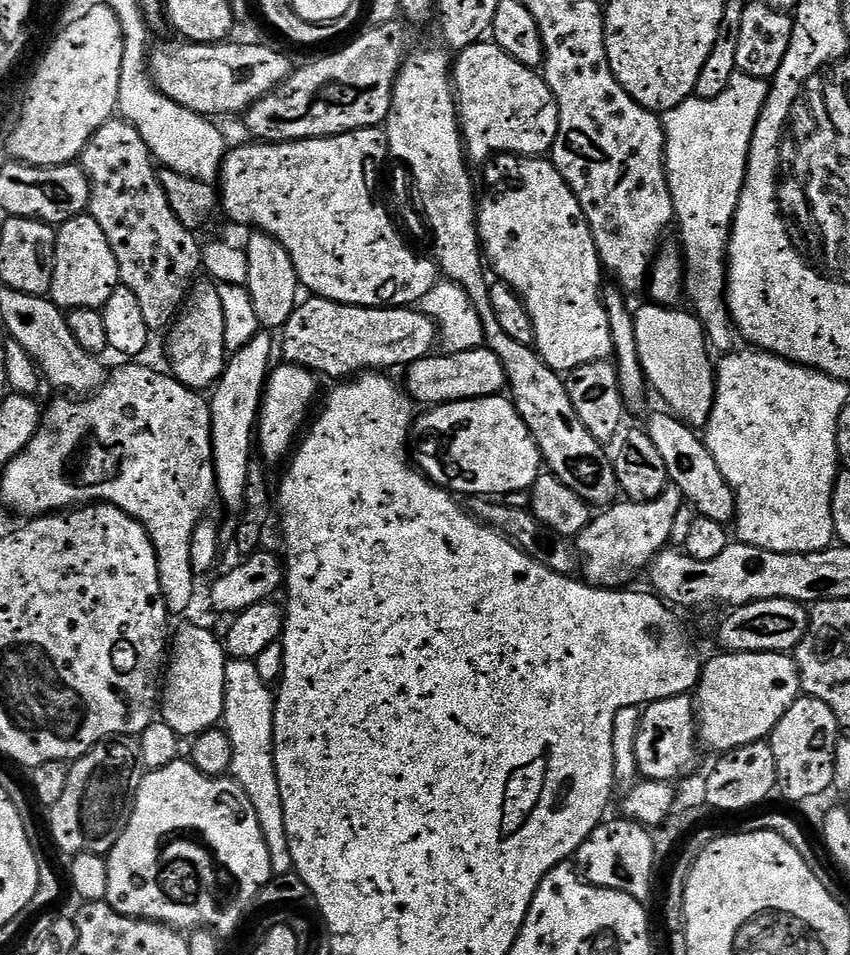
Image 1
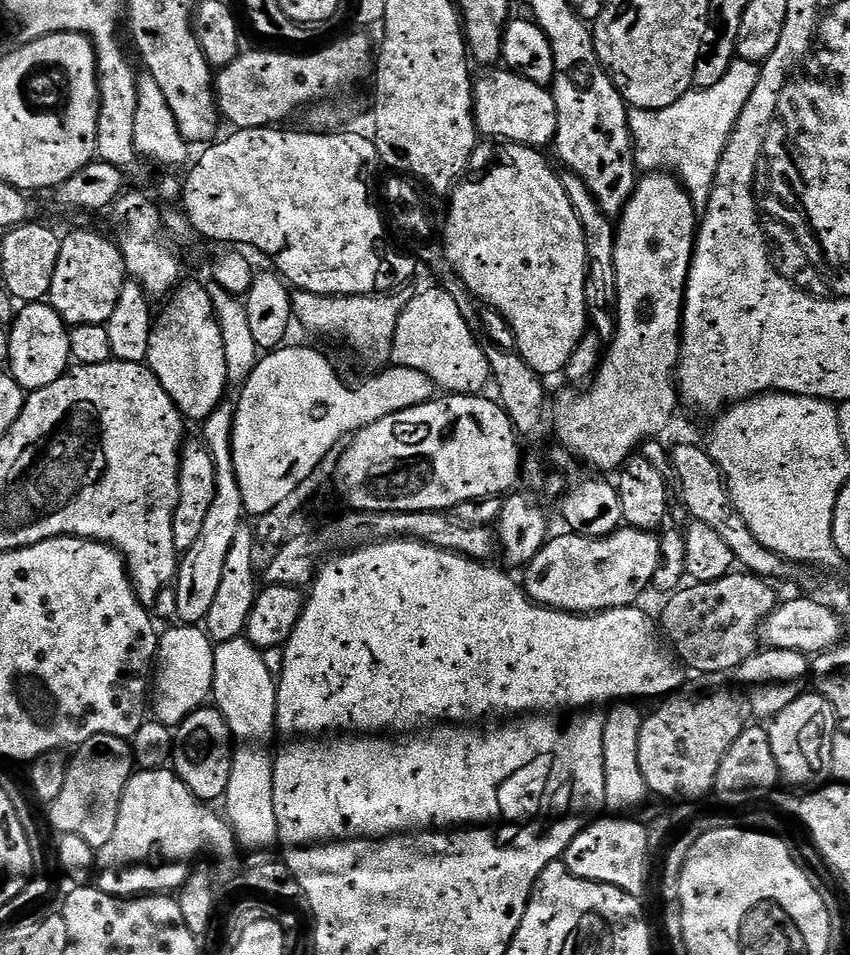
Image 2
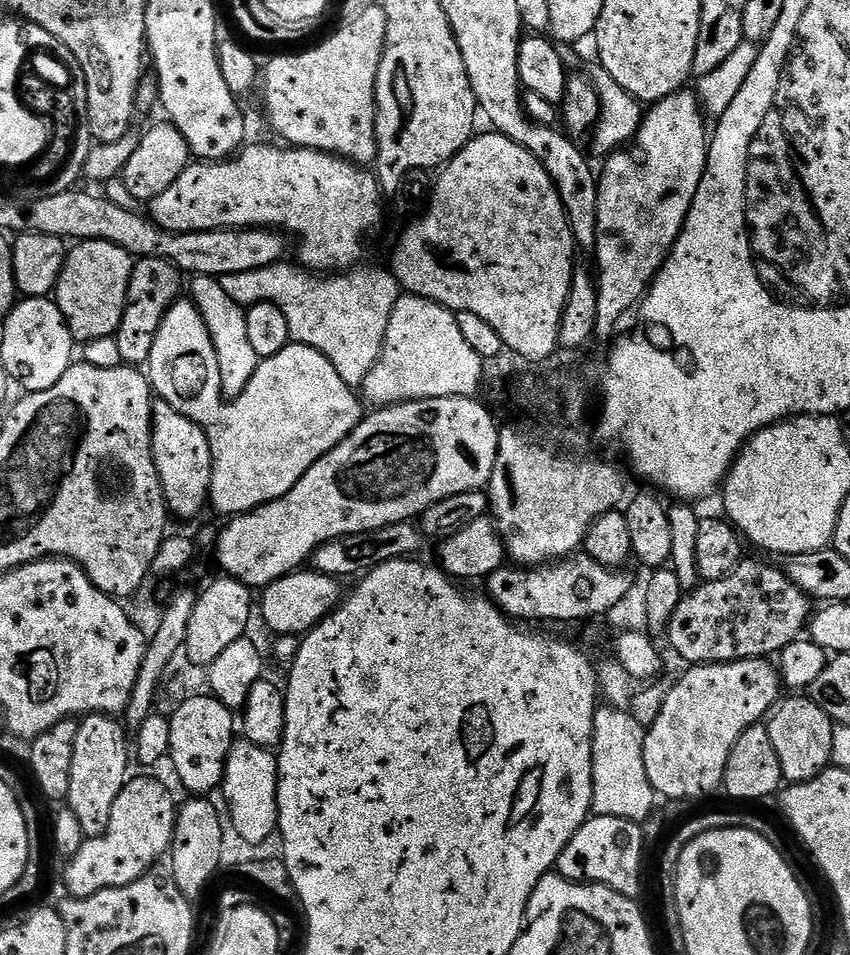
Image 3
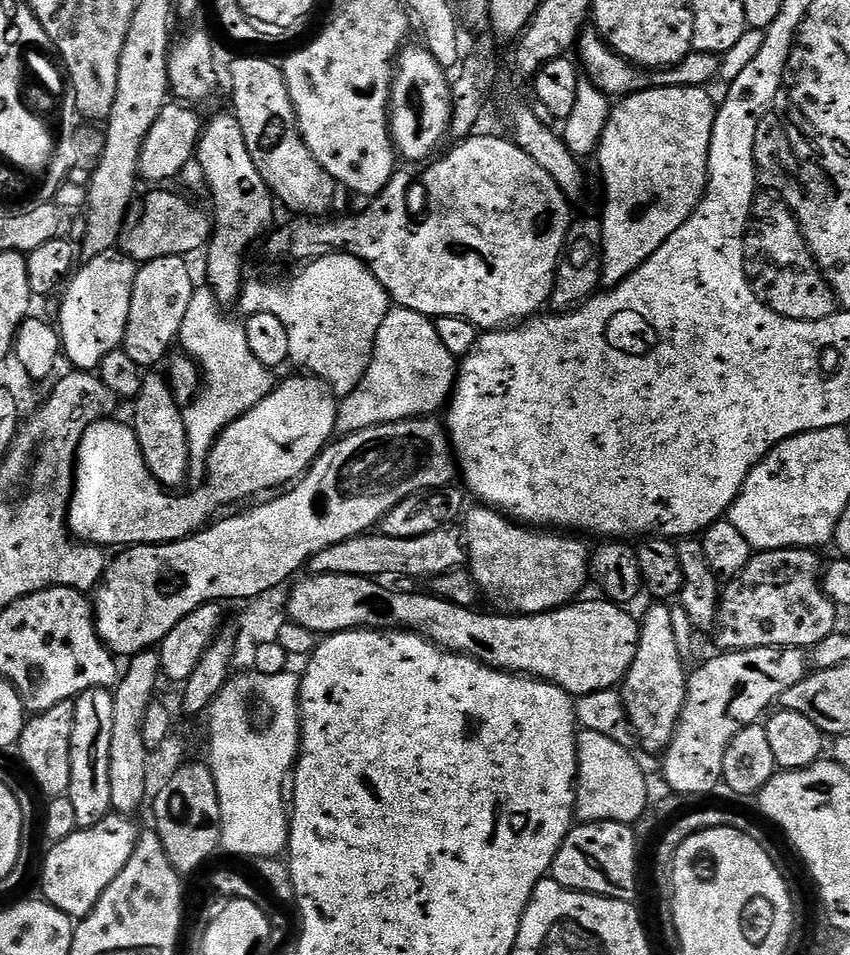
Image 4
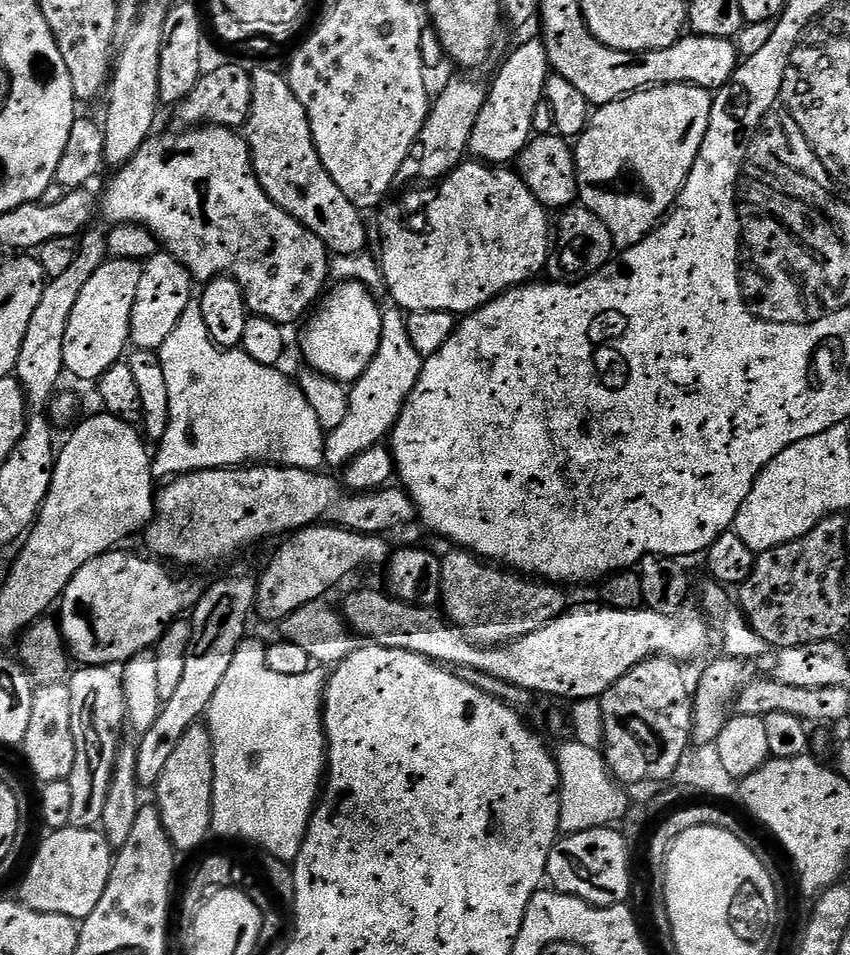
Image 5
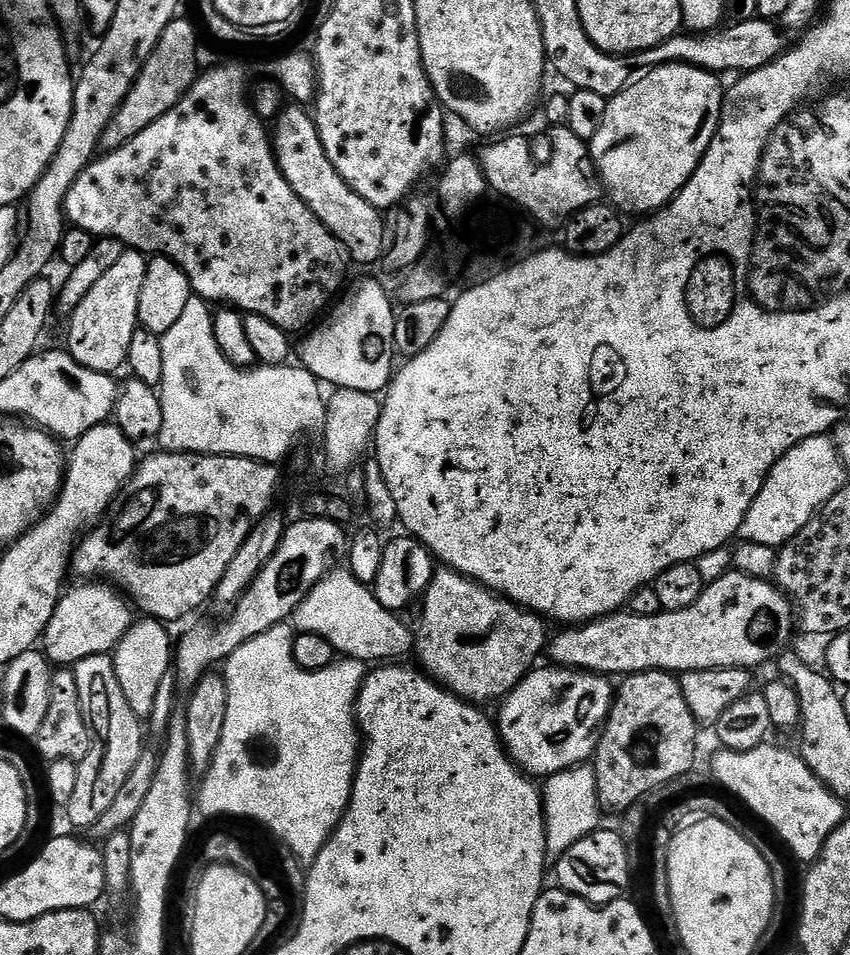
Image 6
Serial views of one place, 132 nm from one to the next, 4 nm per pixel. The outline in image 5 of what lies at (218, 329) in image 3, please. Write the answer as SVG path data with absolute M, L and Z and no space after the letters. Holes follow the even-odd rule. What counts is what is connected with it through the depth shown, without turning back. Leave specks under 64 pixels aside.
M199 303L188 304L186 310L182 310L182 318L178 318L178 326L174 326L170 338L166 338L166 342L162 342L162 346L158 349L158 357L162 374L166 380L166 394L169 396L169 424L166 426L164 437L158 442L157 448L160 449L154 452L151 457L152 474L157 481L164 482L169 478L185 476L188 472L201 472L211 468L239 468L251 465L253 462L271 461L273 465L285 468L310 468L313 470L320 470L325 467L326 430L322 426L322 422L318 422L318 414L314 414L314 406L310 406L310 402L306 402L299 383L293 377L291 380L290 377L283 376L279 372L281 370L279 367L254 362L254 358L250 358L248 353L243 350L225 350L217 346L210 338L210 330L206 330L206 321L202 318Z

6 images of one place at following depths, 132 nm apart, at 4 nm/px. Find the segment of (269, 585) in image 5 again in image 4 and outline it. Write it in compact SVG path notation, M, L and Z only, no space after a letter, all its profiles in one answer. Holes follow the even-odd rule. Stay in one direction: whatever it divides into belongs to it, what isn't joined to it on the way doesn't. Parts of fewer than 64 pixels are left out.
M452 530L422 534L422 538L390 538L383 534L365 534L346 542L338 542L338 546L330 546L322 550L310 561L310 568L317 576L322 574L354 574L373 578L441 576L465 567L466 544L459 535L457 536L452 533Z

